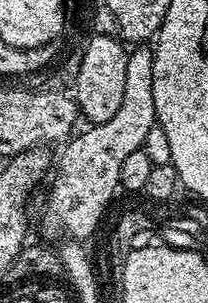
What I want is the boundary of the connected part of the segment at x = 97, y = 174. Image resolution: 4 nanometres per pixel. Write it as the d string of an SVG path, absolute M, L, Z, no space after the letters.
M138 44L127 53L128 68L124 71L124 100L112 120L104 120L82 135L71 137L65 143L62 159L57 159L53 171L54 183L44 212L44 230L56 236L66 226L66 235L72 240L86 240L99 226L106 205L120 190L120 167L132 152L141 150L144 136L158 121L156 100L152 100L152 64L154 52L149 45Z

